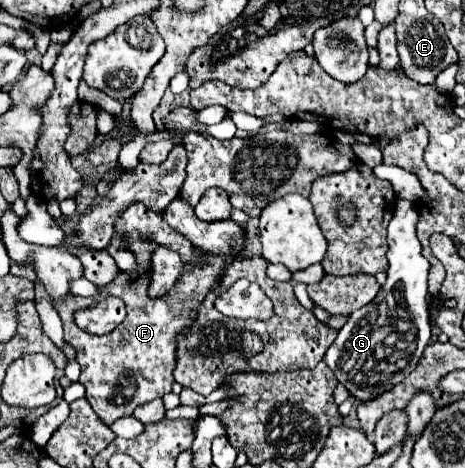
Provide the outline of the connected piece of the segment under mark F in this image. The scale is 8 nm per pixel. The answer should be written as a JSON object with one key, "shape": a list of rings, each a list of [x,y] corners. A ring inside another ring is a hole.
{"shape":[[[132,204],[126,212],[122,212],[114,220],[116,236],[126,240],[126,250],[130,250],[138,262],[136,270],[132,272],[120,272],[110,284],[100,286],[100,296],[68,296],[64,300],[54,300],[54,308],[58,310],[62,322],[64,322],[64,342],[70,344],[76,350],[76,362],[80,364],[80,384],[86,388],[86,400],[94,408],[94,412],[100,416],[104,424],[112,424],[114,420],[122,416],[130,416],[136,406],[150,402],[154,398],[162,398],[164,394],[172,392],[172,372],[176,368],[176,350],[178,350],[178,336],[186,334],[186,330],[192,328],[194,320],[198,318],[196,310],[190,310],[186,304],[192,300],[202,302],[206,294],[220,282],[224,270],[242,254],[242,248],[234,246],[232,254],[226,256],[208,256],[200,248],[196,248],[188,238],[184,238],[180,232],[172,230],[160,214],[146,210],[146,206]],[[156,246],[166,246],[180,254],[186,270],[182,270],[180,278],[174,284],[174,290],[170,290],[164,296],[150,298],[148,296],[148,284],[150,284],[150,266],[152,266],[152,254]],[[118,296],[128,306],[128,314],[118,326],[118,330],[106,334],[106,336],[94,336],[86,334],[84,330],[78,330],[74,326],[74,308],[80,306],[92,306],[94,302],[100,302],[102,298]]]}

